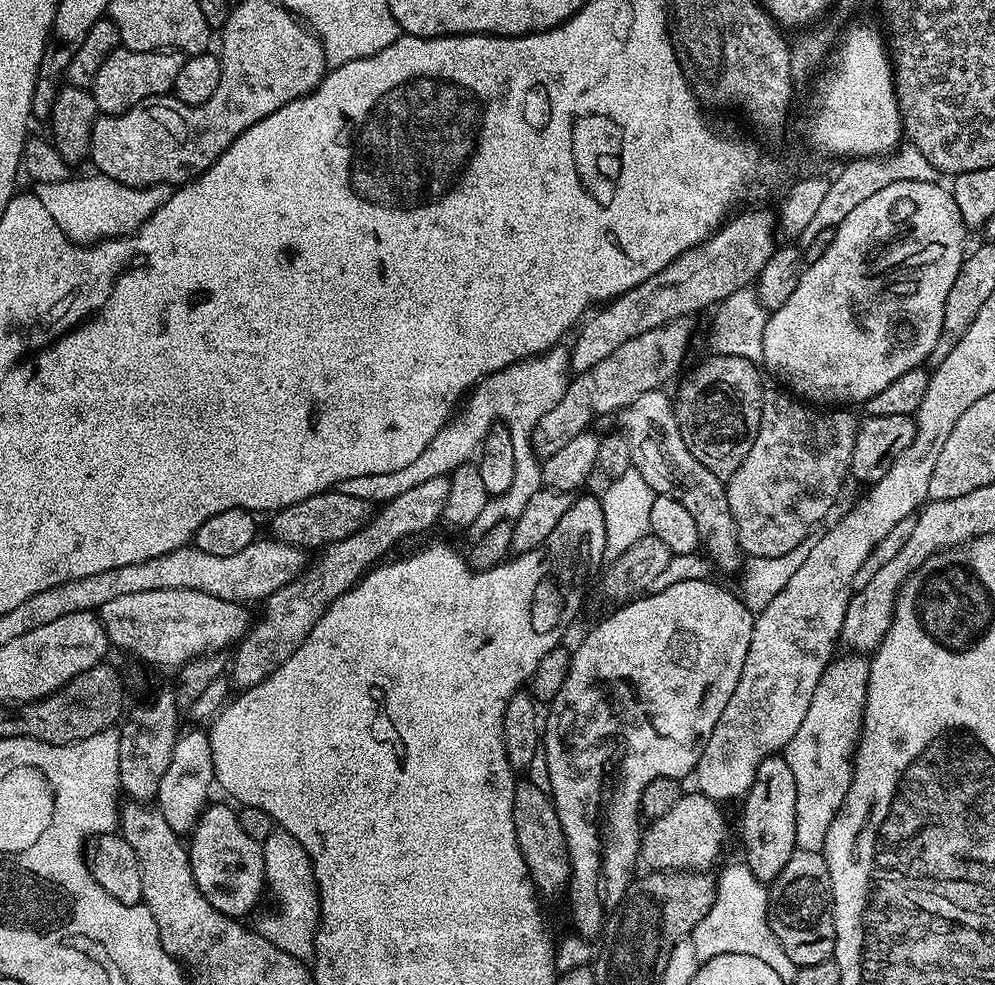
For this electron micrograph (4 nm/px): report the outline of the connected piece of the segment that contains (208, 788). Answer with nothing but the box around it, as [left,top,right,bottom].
[155,731,216,834]

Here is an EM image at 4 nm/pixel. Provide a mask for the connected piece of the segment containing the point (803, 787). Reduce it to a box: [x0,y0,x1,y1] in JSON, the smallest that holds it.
[782,654,870,851]

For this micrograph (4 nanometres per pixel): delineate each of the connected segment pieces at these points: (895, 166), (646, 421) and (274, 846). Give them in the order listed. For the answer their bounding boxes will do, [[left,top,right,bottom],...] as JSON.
[[796,142,942,248],[619,390,742,573],[258,830,320,962]]

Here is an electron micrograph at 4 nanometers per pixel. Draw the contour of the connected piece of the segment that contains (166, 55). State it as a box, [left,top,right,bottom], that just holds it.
[90,46,185,116]

